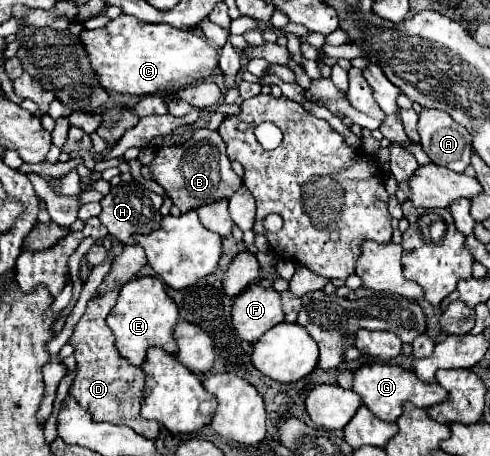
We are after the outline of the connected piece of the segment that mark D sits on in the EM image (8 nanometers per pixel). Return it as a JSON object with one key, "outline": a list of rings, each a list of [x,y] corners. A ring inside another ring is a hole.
{"outline":[[[118,284],[110,292],[92,296],[84,316],[74,326],[74,332],[68,340],[68,344],[74,346],[74,358],[76,358],[76,376],[70,386],[70,396],[84,410],[92,414],[94,422],[126,424],[140,436],[154,440],[158,438],[158,430],[160,430],[158,422],[140,418],[140,406],[144,398],[144,372],[142,368],[130,364],[126,358],[118,354],[118,350],[114,348],[114,338],[112,334],[108,334],[108,326],[106,326],[106,318],[114,308],[120,288],[122,284]]]}

